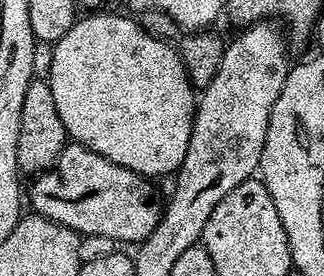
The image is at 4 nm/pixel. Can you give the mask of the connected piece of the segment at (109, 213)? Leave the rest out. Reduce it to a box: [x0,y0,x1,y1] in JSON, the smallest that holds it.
[30,144,161,243]

